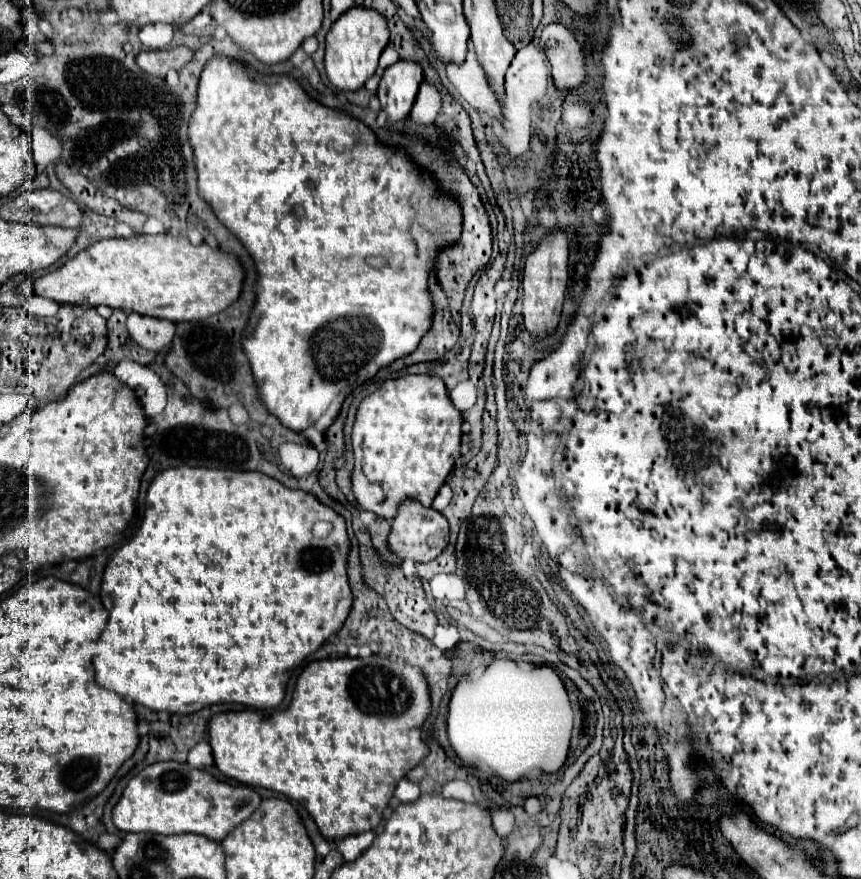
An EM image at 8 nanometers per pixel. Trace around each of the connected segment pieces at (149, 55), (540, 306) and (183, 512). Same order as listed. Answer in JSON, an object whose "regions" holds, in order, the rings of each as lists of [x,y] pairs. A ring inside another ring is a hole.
{"regions":[[[[175,47],[175,49],[161,49],[161,51],[141,51],[137,55],[137,63],[143,71],[151,75],[161,75],[169,69],[183,69],[193,57],[193,51],[189,47]]],[[[561,231],[547,235],[529,255],[523,269],[523,323],[533,339],[551,335],[561,319],[561,307],[567,287],[567,237]]],[[[187,465],[165,469],[149,485],[147,509],[137,535],[111,557],[103,575],[101,601],[109,613],[109,623],[103,635],[99,637],[97,651],[93,655],[97,683],[109,691],[119,693],[125,699],[131,699],[133,703],[145,705],[155,711],[181,713],[181,715],[195,713],[215,703],[241,703],[255,709],[269,709],[281,705],[293,669],[299,667],[307,655],[315,653],[331,635],[335,635],[349,617],[353,605],[353,593],[347,577],[349,551],[351,541],[347,535],[345,519],[337,515],[331,507],[323,505],[313,493],[289,489],[261,471],[203,469]],[[317,521],[325,521],[331,525],[329,533],[325,535],[325,543],[323,537],[317,537],[313,533]]]]}

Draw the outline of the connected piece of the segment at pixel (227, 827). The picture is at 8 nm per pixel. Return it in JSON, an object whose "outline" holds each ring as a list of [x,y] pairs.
{"outline":[[[161,761],[143,769],[135,779],[129,781],[113,809],[113,823],[125,833],[199,833],[213,841],[221,841],[237,825],[249,819],[259,803],[261,797],[253,787],[229,785],[187,763]]]}

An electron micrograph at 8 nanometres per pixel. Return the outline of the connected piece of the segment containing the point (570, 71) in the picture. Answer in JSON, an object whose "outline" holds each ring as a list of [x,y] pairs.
{"outline":[[[551,23],[543,29],[541,47],[551,61],[551,75],[557,89],[571,89],[585,79],[585,57],[575,35],[561,23]]]}

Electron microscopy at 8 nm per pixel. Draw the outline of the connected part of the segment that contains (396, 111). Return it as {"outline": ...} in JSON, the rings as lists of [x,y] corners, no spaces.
{"outline":[[[399,59],[397,63],[385,69],[377,95],[391,123],[401,121],[409,115],[421,81],[423,81],[423,69],[413,61]]]}

